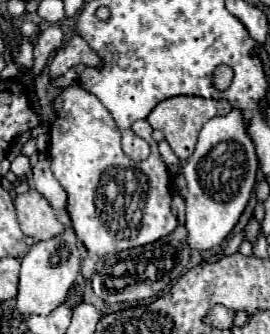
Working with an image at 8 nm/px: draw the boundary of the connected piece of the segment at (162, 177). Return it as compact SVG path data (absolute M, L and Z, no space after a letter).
M73 84L61 92L61 96L55 100L57 108L57 120L51 126L49 132L49 160L51 170L61 182L61 186L69 194L69 216L73 220L73 228L77 232L77 238L83 242L83 246L97 256L111 256L127 248L137 248L151 244L159 238L165 238L169 232L177 228L177 218L171 212L171 192L169 192L169 172L165 162L159 156L157 142L151 138L153 128L147 120L137 120L133 124L133 132L141 138L145 138L151 146L151 156L143 162L133 162L125 156L121 150L119 140L119 128L115 120L111 118L109 110L99 102L97 96L89 94L81 86Z

